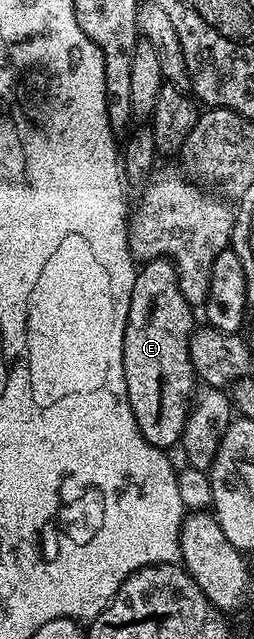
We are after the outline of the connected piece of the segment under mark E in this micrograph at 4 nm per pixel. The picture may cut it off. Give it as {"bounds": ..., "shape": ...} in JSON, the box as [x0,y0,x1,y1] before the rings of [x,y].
{"bounds":[124,259,198,451],"shape":[[[157,259],[155,261],[146,261],[139,266],[136,278],[134,279],[134,291],[130,291],[130,311],[126,319],[126,331],[124,332],[124,374],[126,375],[126,391],[130,399],[130,411],[134,411],[134,419],[138,423],[138,431],[142,431],[142,435],[146,439],[146,443],[150,443],[154,447],[165,451],[171,450],[171,445],[175,446],[179,442],[180,436],[184,434],[184,424],[188,418],[190,402],[194,396],[194,390],[198,385],[196,372],[192,369],[192,360],[190,359],[190,339],[194,332],[194,324],[192,325],[193,306],[186,303],[186,299],[182,295],[182,287],[178,283],[178,275],[176,267],[167,259]]]}

